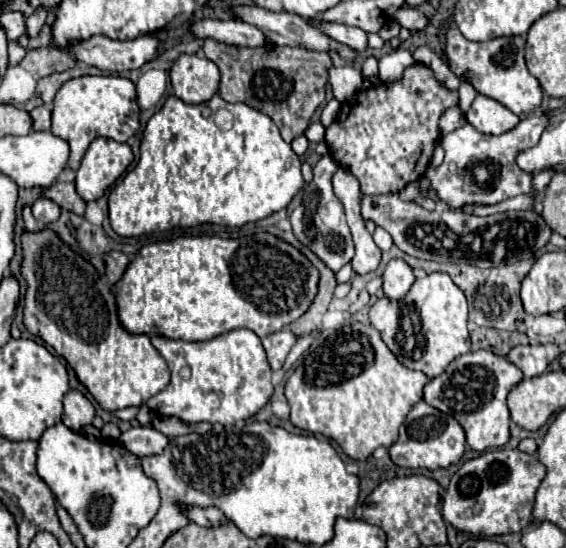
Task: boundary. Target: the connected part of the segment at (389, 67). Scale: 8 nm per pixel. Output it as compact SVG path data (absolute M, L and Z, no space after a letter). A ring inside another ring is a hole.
M398 48L396 52L386 54L386 56L380 58L378 76L380 76L382 82L396 82L396 80L400 80L404 68L410 66L410 64L414 64L412 52L404 50L404 48Z

